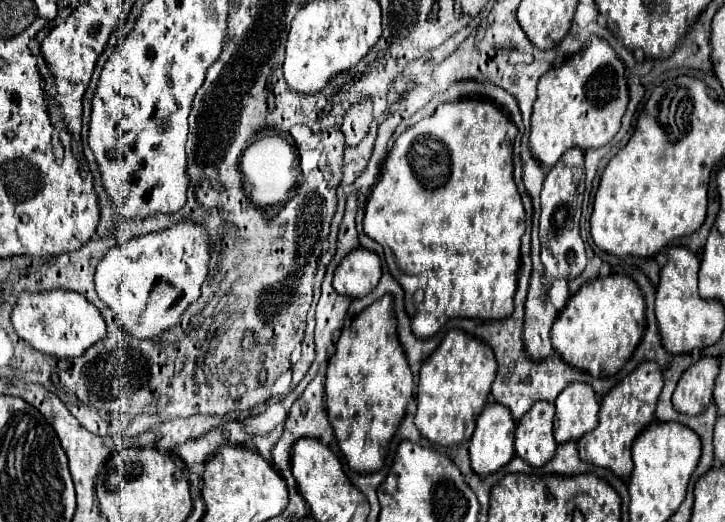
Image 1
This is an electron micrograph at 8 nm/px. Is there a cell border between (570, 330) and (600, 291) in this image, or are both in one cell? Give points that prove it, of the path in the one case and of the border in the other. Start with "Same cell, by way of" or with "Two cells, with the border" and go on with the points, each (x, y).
Same cell, by way of (586, 311)

